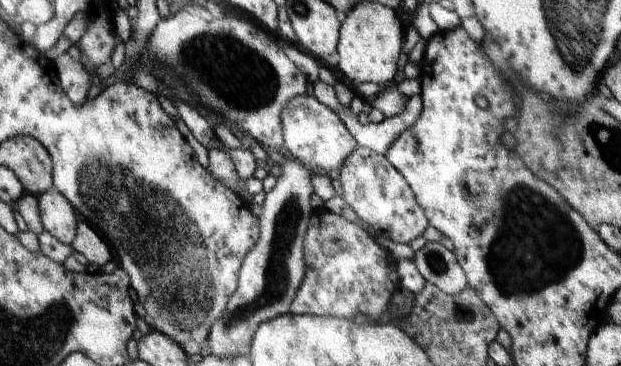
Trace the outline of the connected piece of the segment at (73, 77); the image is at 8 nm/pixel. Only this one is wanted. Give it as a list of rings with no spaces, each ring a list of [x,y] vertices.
[[[68,54],[57,57],[51,65],[54,67],[57,81],[69,97],[69,101],[73,105],[83,105],[91,86],[90,74],[85,67],[69,57]]]

